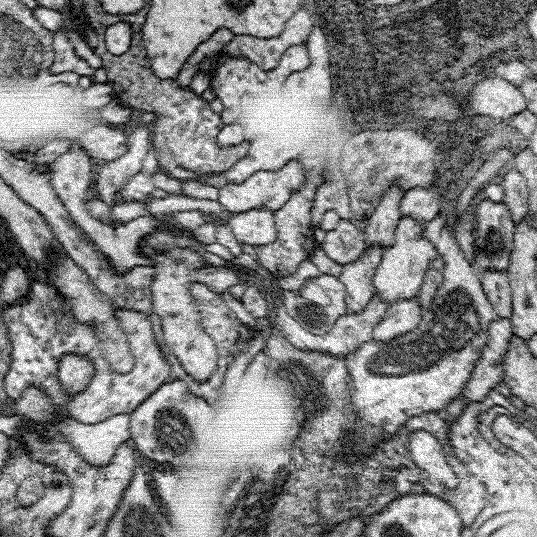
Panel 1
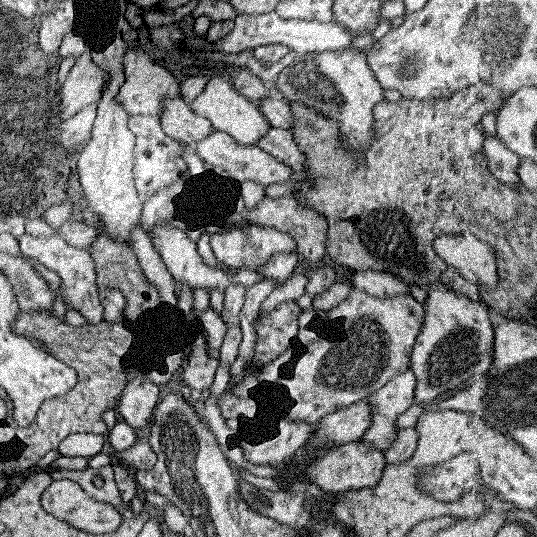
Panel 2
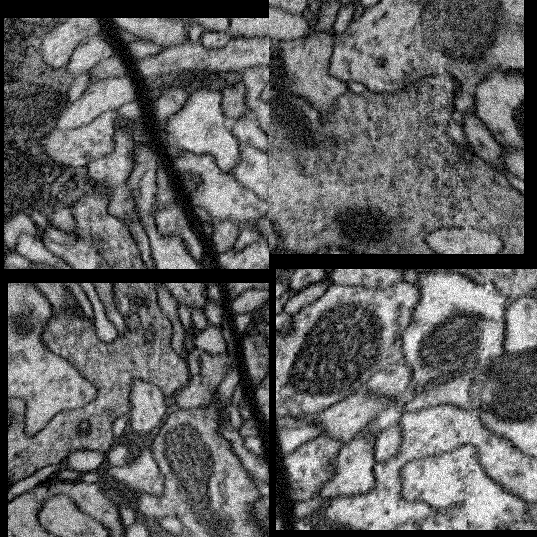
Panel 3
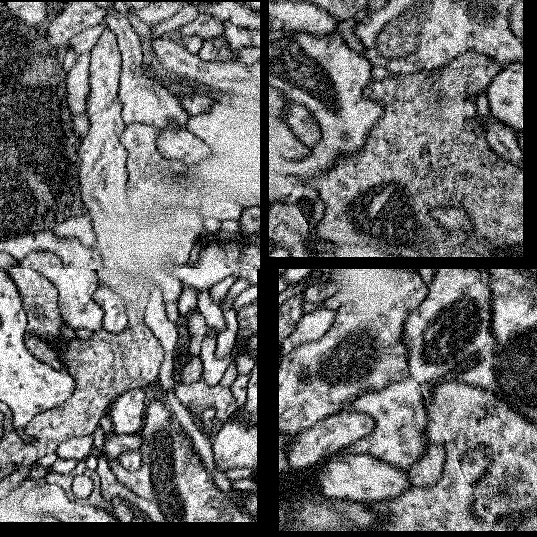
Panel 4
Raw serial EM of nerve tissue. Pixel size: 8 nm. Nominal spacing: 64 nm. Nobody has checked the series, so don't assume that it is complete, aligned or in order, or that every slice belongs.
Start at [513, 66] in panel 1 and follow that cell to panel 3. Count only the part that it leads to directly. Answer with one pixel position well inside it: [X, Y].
[104, 95]

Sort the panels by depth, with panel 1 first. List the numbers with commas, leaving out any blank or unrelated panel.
1, 4, 2, 3

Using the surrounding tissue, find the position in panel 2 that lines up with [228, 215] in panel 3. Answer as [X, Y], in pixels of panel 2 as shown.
[249, 174]

